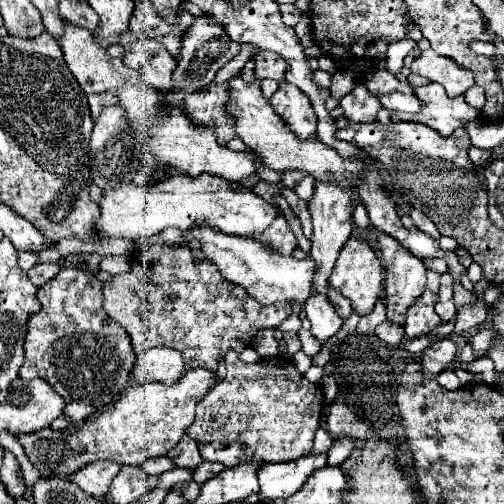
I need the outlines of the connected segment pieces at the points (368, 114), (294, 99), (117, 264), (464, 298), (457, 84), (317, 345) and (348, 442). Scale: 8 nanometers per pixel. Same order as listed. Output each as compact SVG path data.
M360 79L354 91L344 95L338 103L338 109L342 111L346 119L346 127L352 127L356 123L374 123L378 111L382 109L376 95L372 95L366 87L366 81Z
M282 83L280 89L272 95L270 99L272 107L276 107L278 115L284 115L288 123L292 123L292 129L296 135L312 135L316 131L316 113L312 108L312 103L304 91L290 83Z
M108 255L100 261L100 269L110 273L110 275L118 275L118 273L126 273L130 270L130 259L121 255Z
M460 283L454 285L454 303L458 309L462 309L464 305L474 305L476 303L476 295L472 291L466 291Z
M428 49L416 59L410 67L412 73L424 75L434 83L440 83L448 95L464 95L474 85L474 73L458 63L452 63L452 59L438 55L436 51Z
M301 328L298 334L302 343L302 350L306 355L313 358L320 352L322 344L312 335L310 330L307 331Z
M342 437L334 440L328 453L327 465L336 467L351 454L355 446L355 439L352 437Z

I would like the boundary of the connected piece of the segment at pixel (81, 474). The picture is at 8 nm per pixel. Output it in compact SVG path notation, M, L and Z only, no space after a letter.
M100 461L100 463L90 463L88 467L80 469L76 475L72 475L72 481L78 483L78 487L82 487L86 495L102 499L108 493L108 487L118 473L120 473L118 463Z

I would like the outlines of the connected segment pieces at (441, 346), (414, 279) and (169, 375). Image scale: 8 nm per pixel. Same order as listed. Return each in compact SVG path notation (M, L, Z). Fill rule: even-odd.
M438 339L430 345L430 349L424 351L422 355L422 365L424 365L424 375L426 377L436 377L444 369L450 367L450 363L456 359L458 347L452 339Z
M378 231L378 245L380 245L380 253L382 253L382 263L386 267L384 301L386 301L386 309L388 309L388 319L396 325L404 325L404 311L408 309L408 305L412 305L412 301L420 295L420 291L424 291L428 267L424 265L424 261L420 257L414 257L408 249L404 249L396 239L392 239L384 231Z
M152 347L144 351L134 367L132 375L138 379L138 383L146 381L164 381L164 383L174 383L178 375L182 375L184 369L184 359L176 349L168 347Z

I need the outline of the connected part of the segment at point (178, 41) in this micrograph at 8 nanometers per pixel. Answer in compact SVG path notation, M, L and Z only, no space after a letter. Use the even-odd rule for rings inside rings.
M136 3L136 9L130 19L130 31L138 39L154 39L162 43L168 49L168 53L178 59L184 33L192 27L192 23L194 15L184 7L178 9L178 23L170 25L152 5Z

